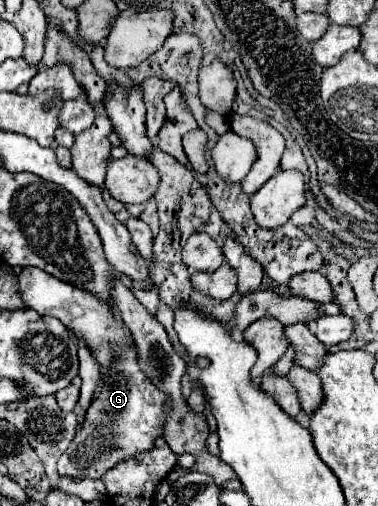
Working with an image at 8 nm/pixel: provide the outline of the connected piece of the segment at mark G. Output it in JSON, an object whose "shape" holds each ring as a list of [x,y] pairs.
{"shape":[[[25,267],[21,271],[19,291],[27,307],[35,309],[39,315],[53,315],[61,319],[77,339],[87,343],[101,365],[99,387],[85,413],[85,419],[67,451],[59,457],[59,475],[73,479],[101,479],[105,471],[113,469],[117,463],[131,459],[141,451],[153,449],[155,439],[163,437],[169,407],[167,395],[159,391],[147,379],[147,375],[143,375],[133,337],[125,329],[125,323],[115,317],[113,307],[109,307],[109,303],[99,299],[95,293],[65,283],[37,267]]]}

